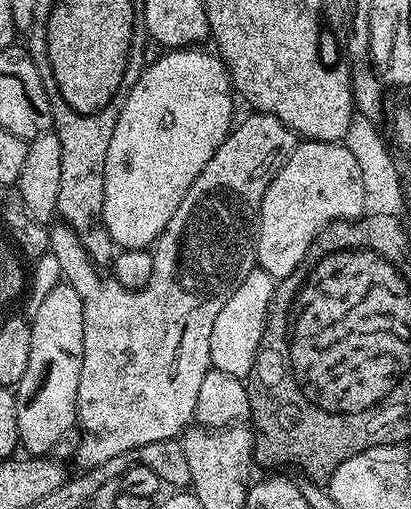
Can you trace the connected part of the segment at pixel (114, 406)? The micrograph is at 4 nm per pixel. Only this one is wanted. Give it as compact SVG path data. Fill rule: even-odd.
M251 114L248 120L243 120L240 124L238 121L227 133L225 142L221 142L217 154L213 154L213 158L209 158L209 162L205 162L205 170L201 170L201 174L197 174L193 186L189 186L189 194L185 194L185 198L181 198L181 206L177 206L167 231L162 232L159 239L155 241L151 252L153 274L144 288L122 288L113 278L108 278L106 275L104 275L105 277L99 276L100 269L95 261L89 258L85 246L81 246L75 231L62 222L50 225L50 255L52 257L55 255L55 260L59 263L59 272L63 275L60 277L77 290L83 307L83 357L81 358L81 378L77 382L77 406L75 407L77 425L82 436L73 457L76 469L97 467L108 461L109 458L116 457L117 454L148 446L149 443L176 439L195 420L197 394L201 391L201 381L211 368L209 338L213 334L213 322L217 322L217 314L221 314L225 302L229 302L229 298L233 298L233 290L237 290L237 286L241 286L241 282L245 282L245 278L257 266L255 263L255 230L259 226L261 198L265 198L265 190L269 190L269 182L273 182L277 170L281 170L281 166L290 158L296 143L297 137L294 130L270 114Z

